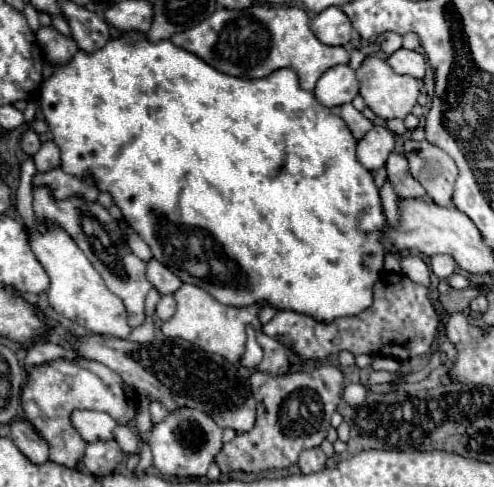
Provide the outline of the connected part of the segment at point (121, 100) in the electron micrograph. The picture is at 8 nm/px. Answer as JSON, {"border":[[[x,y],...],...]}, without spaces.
{"border":[[[127,31],[119,37],[111,37],[105,47],[85,53],[77,51],[65,65],[53,65],[53,73],[43,79],[41,83],[41,111],[53,133],[53,141],[61,151],[61,169],[75,177],[91,177],[93,185],[99,191],[111,193],[115,205],[121,209],[123,217],[131,225],[131,229],[149,245],[153,257],[167,267],[165,247],[157,239],[159,233],[159,219],[167,219],[175,225],[189,225],[197,229],[209,231],[215,241],[225,249],[227,257],[239,265],[241,273],[245,275],[243,283],[221,283],[221,285],[205,285],[209,293],[225,303],[235,307],[245,307],[251,303],[271,303],[277,309],[293,309],[297,313],[305,313],[317,321],[333,321],[337,317],[351,317],[365,311],[373,301],[371,287],[379,279],[383,271],[383,229],[385,229],[385,215],[381,209],[379,191],[373,183],[373,175],[357,161],[355,157],[355,137],[349,133],[349,127],[341,117],[333,115],[329,107],[321,105],[311,91],[299,87],[297,75],[291,69],[277,69],[269,77],[261,77],[257,81],[229,77],[225,73],[217,73],[211,65],[205,65],[201,57],[191,51],[185,51],[173,45],[169,39],[151,43],[147,41],[145,33]]]}

